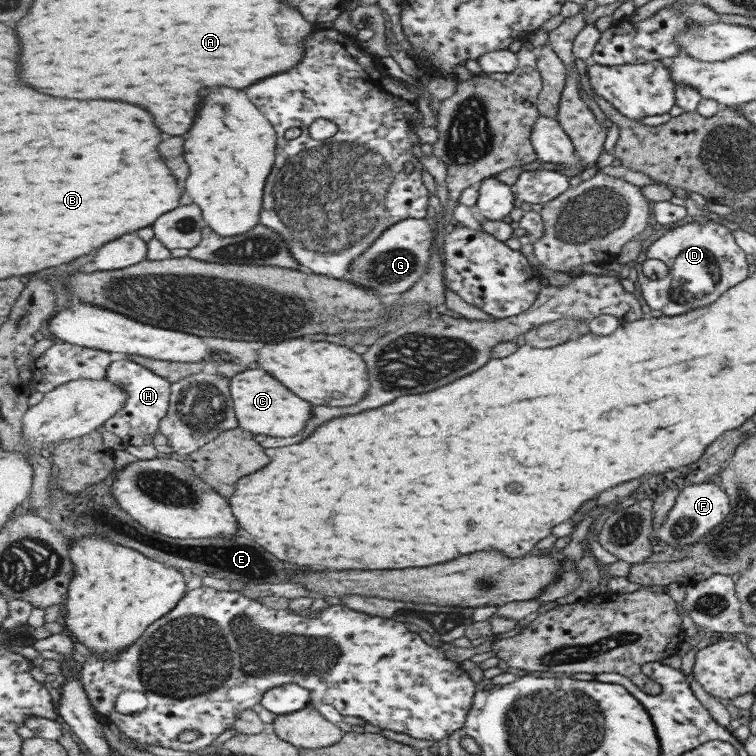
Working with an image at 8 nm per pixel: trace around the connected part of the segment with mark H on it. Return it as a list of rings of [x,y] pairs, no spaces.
[[[133,359],[113,361],[106,374],[108,380],[118,382],[126,390],[126,405],[106,422],[105,428],[120,437],[123,445],[147,446],[153,442],[153,434],[160,430],[163,418],[168,415],[173,383]]]

